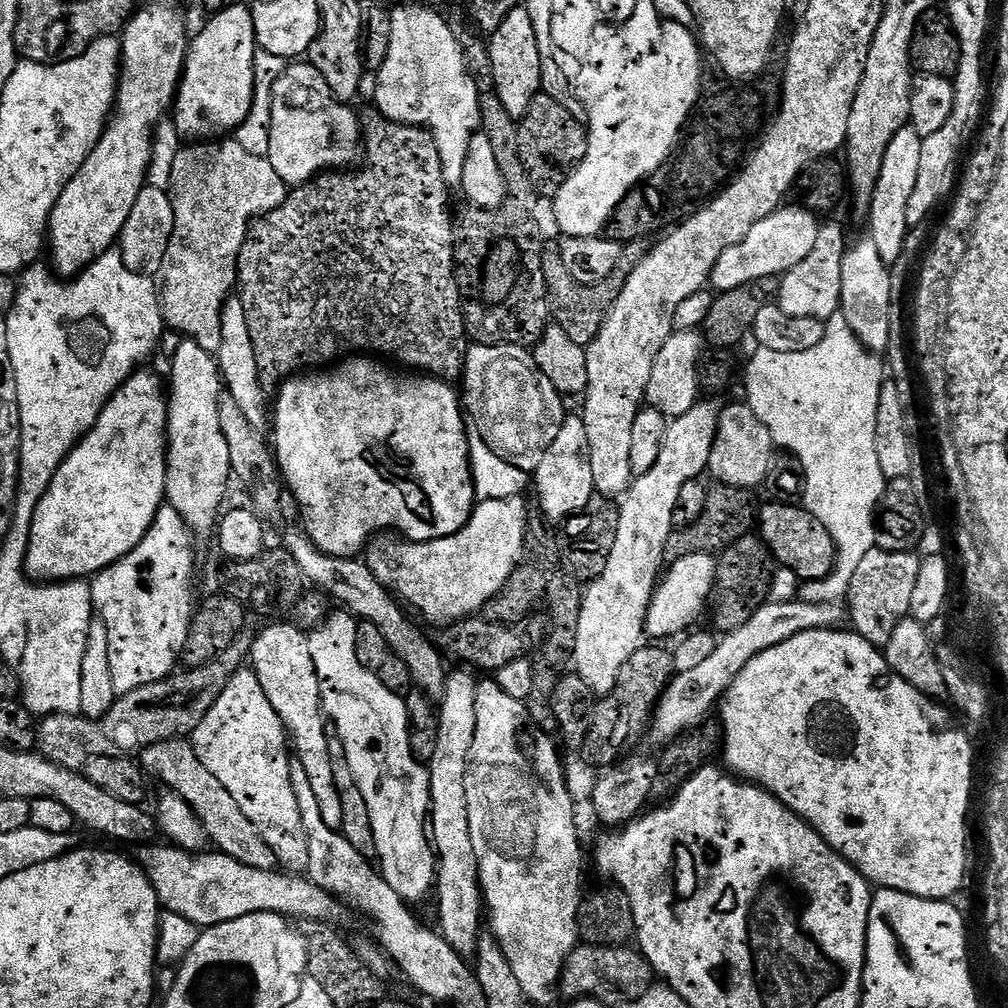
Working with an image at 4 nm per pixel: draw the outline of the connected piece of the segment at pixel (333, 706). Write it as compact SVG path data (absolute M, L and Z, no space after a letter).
M347 610L325 616L323 624L308 632L310 654L314 657L314 670L318 670L321 705L335 735L346 746L350 774L354 774L354 782L358 782L358 790L362 790L370 810L379 871L401 898L413 902L427 892L429 895L436 882L438 861L426 827L432 802L428 770L410 750L404 696L386 690L358 662L357 623L357 617Z

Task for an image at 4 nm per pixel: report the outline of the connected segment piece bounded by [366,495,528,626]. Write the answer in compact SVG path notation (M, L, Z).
M516 495L505 500L481 500L472 509L468 524L446 538L414 542L396 534L377 534L366 545L368 569L374 574L374 578L378 578L378 582L382 582L384 588L432 624L448 626L455 621L471 617L479 613L476 612L479 608L481 611L488 601L493 600L502 591L505 582L518 567L520 551L524 548L524 523L528 520L524 499L523 495Z

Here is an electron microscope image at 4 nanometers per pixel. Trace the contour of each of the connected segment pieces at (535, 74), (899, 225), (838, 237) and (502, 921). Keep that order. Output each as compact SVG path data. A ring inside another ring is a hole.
M523 6L510 10L502 26L490 33L487 46L492 63L492 87L502 106L506 106L506 114L513 118L524 116L526 110L530 110L532 99L541 95L542 85L546 80L538 50L538 34L534 34L534 22L530 22L527 10Z
M905 126L894 134L890 146L886 149L886 158L882 158L882 174L878 174L878 186L874 190L874 198L870 205L872 212L872 232L870 239L878 246L878 254L885 264L892 266L904 252L904 239L908 236L910 225L906 218L906 205L910 202L910 194L914 194L914 186L918 183L918 165L922 158L922 137L915 128Z
M832 220L829 224L826 222L820 224L818 238L814 238L814 246L810 249L810 254L798 266L794 266L790 271L785 272L779 277L780 295L778 303L780 308L790 314L790 318L814 318L827 322L830 317L840 312L840 299L842 298L842 261L846 251L844 244L844 228L838 221Z
M484 678L476 685L476 697L474 698L474 714L476 725L474 726L474 738L472 749L468 755L468 773L466 774L466 810L470 818L470 842L474 842L474 854L478 862L478 874L480 875L480 891L482 904L486 909L486 924L490 927L491 935L495 936L500 944L502 954L506 962L510 964L510 970L514 972L514 978L518 978L518 986L522 988L522 994L529 1005L552 1004L558 997L558 981L561 979L564 963L568 955L578 944L578 929L576 919L580 913L580 871L584 868L584 852L580 849L580 836L576 833L576 808L572 805L572 796L568 793L568 784L564 781L564 768L560 765L560 756L552 745L553 737L547 732L541 732L528 717L528 706L525 701L518 698L510 698L500 689L495 679Z

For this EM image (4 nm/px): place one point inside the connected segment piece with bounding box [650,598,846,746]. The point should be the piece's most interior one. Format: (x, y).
(688, 698)

